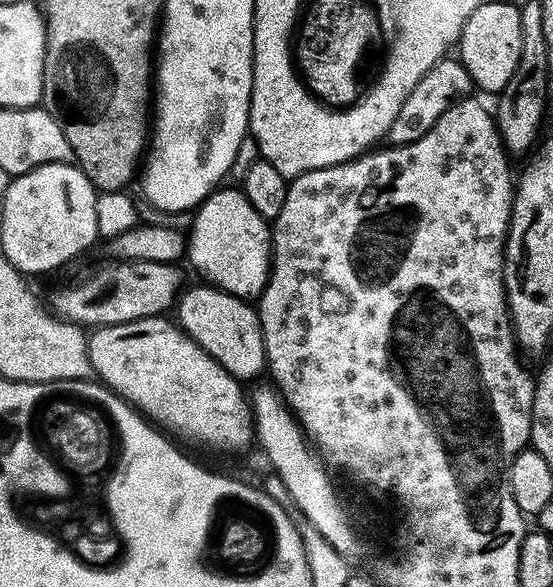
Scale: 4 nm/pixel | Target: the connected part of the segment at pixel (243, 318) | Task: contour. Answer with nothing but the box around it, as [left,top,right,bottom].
[177,286,267,382]

